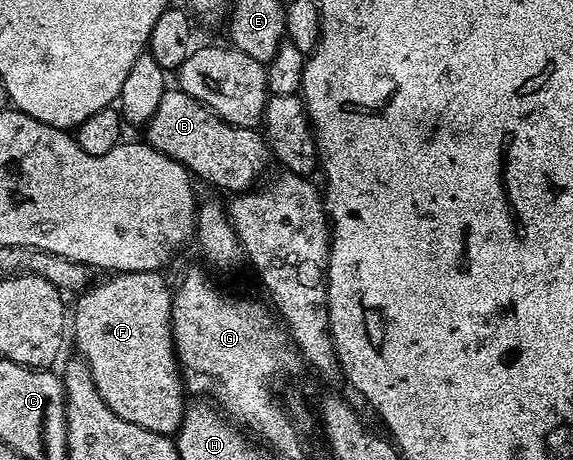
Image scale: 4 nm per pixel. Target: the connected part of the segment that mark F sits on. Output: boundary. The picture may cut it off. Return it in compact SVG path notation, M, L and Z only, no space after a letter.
M159 272L155 273L117 273L108 275L105 281L97 280L95 284L79 294L76 305L76 345L80 348L79 356L90 367L90 375L94 379L94 383L98 387L98 395L102 395L102 399L110 407L110 411L114 411L114 415L118 415L122 419L126 419L126 423L134 423L138 427L142 427L146 431L154 431L155 433L163 433L165 435L175 434L184 422L184 411L186 408L186 386L182 376L182 366L176 355L176 347L172 340L172 299L173 290L168 289L166 282L160 278Z

